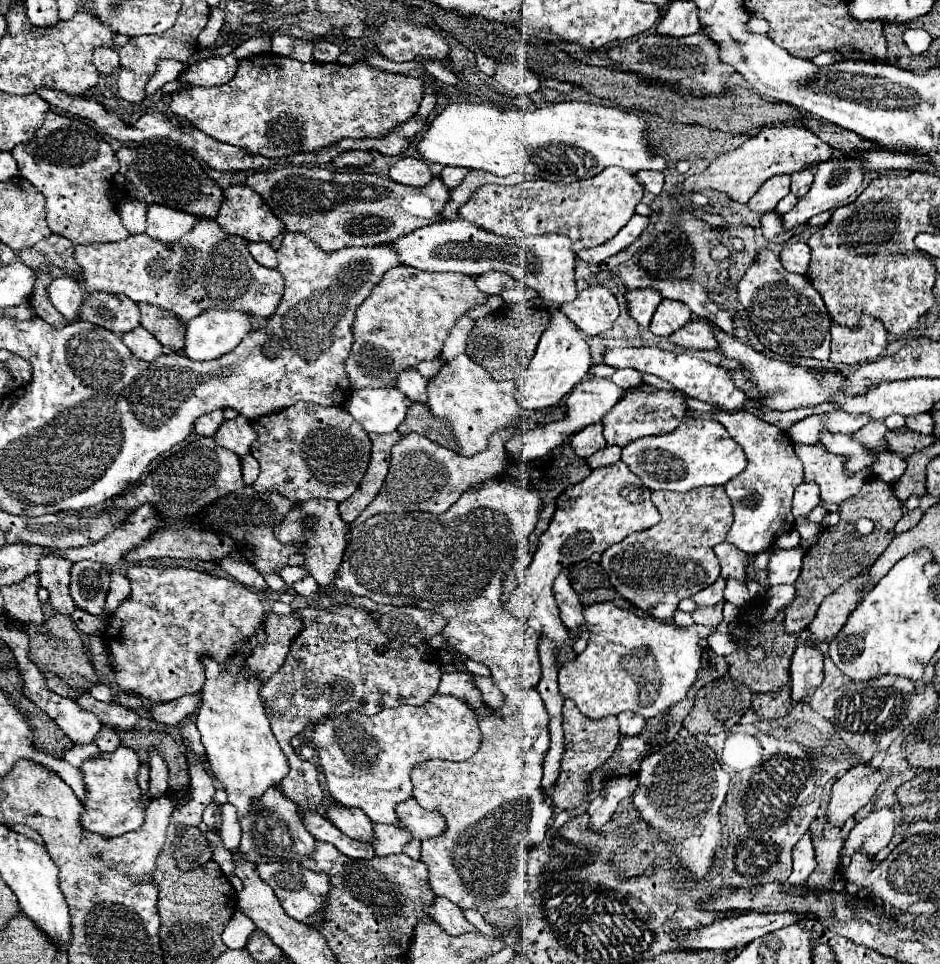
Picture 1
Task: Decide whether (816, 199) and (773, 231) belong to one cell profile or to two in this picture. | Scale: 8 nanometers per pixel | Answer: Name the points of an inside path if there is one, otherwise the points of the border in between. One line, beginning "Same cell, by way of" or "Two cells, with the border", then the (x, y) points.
Two cells, with the border (782, 214), (782, 223), (783, 228), (785, 230), (794, 230), (801, 226), (808, 226)

